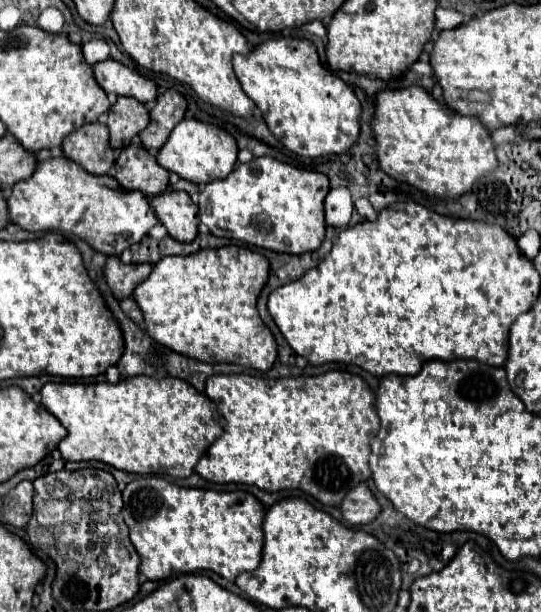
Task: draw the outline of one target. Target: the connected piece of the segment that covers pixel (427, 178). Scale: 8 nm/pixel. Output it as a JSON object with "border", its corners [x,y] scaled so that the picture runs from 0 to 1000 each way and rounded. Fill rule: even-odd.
{"border":[[[774,139],[697,149],[686,214],[697,230],[701,273],[719,289],[771,306],[797,322],[841,325],[867,312],[878,292],[919,273],[915,240],[896,204],[882,191],[860,191],[804,165]]]}

